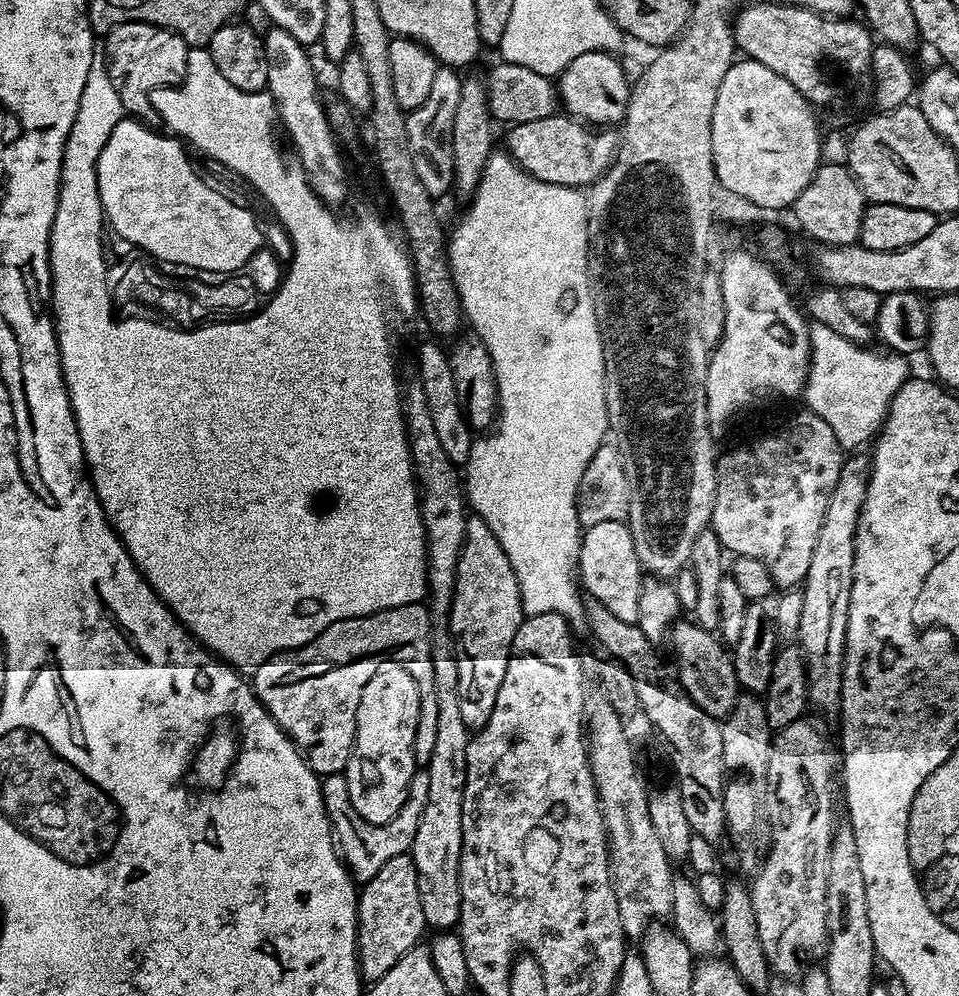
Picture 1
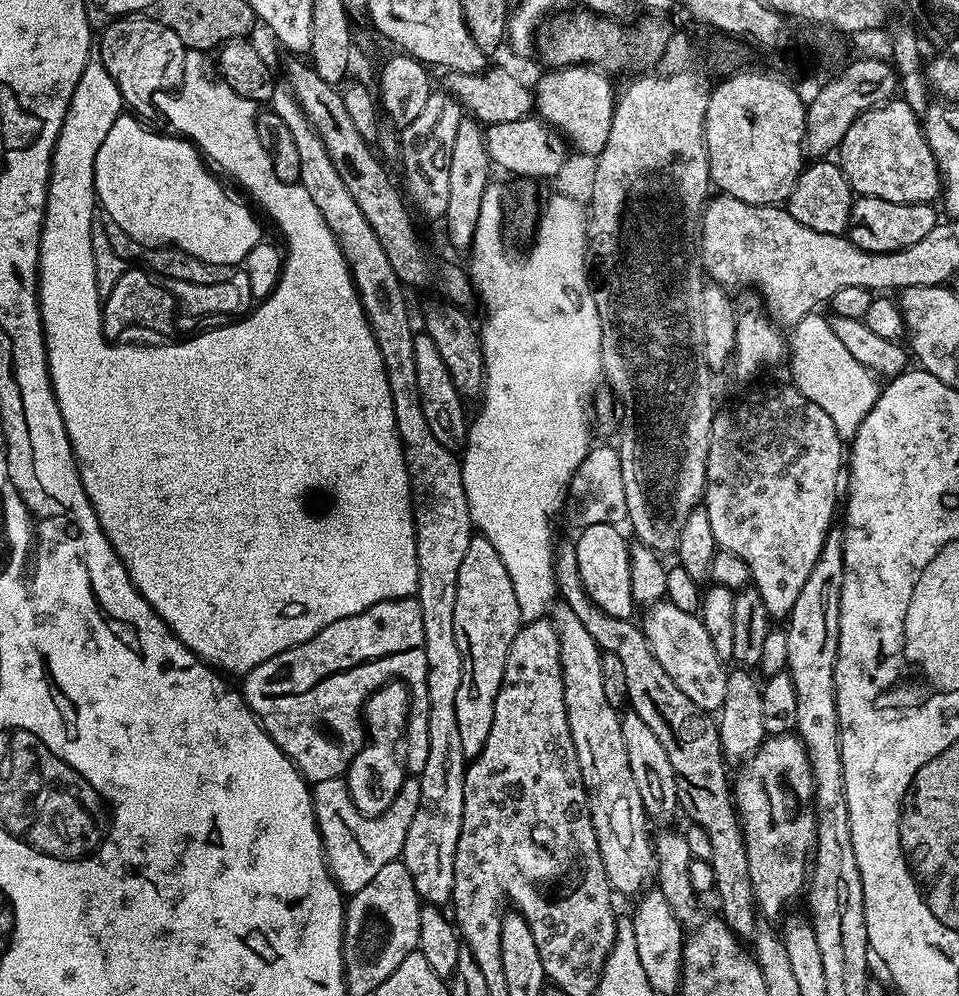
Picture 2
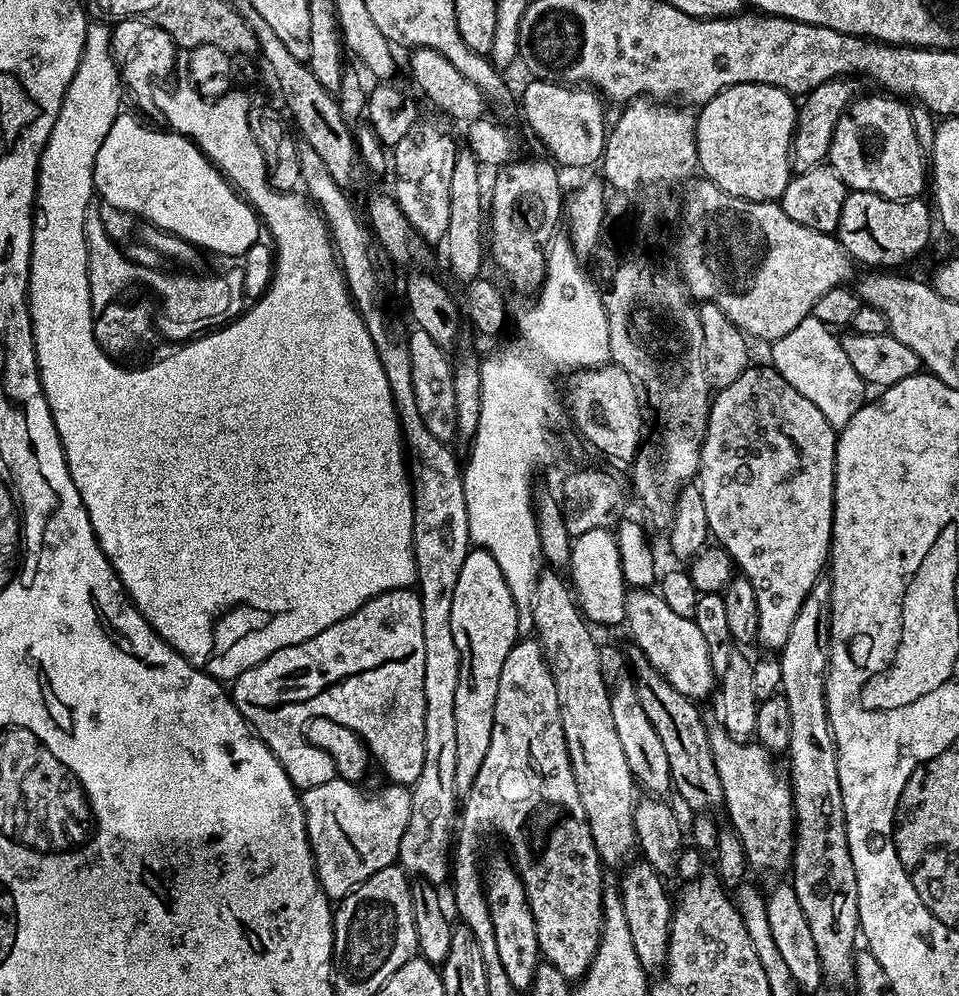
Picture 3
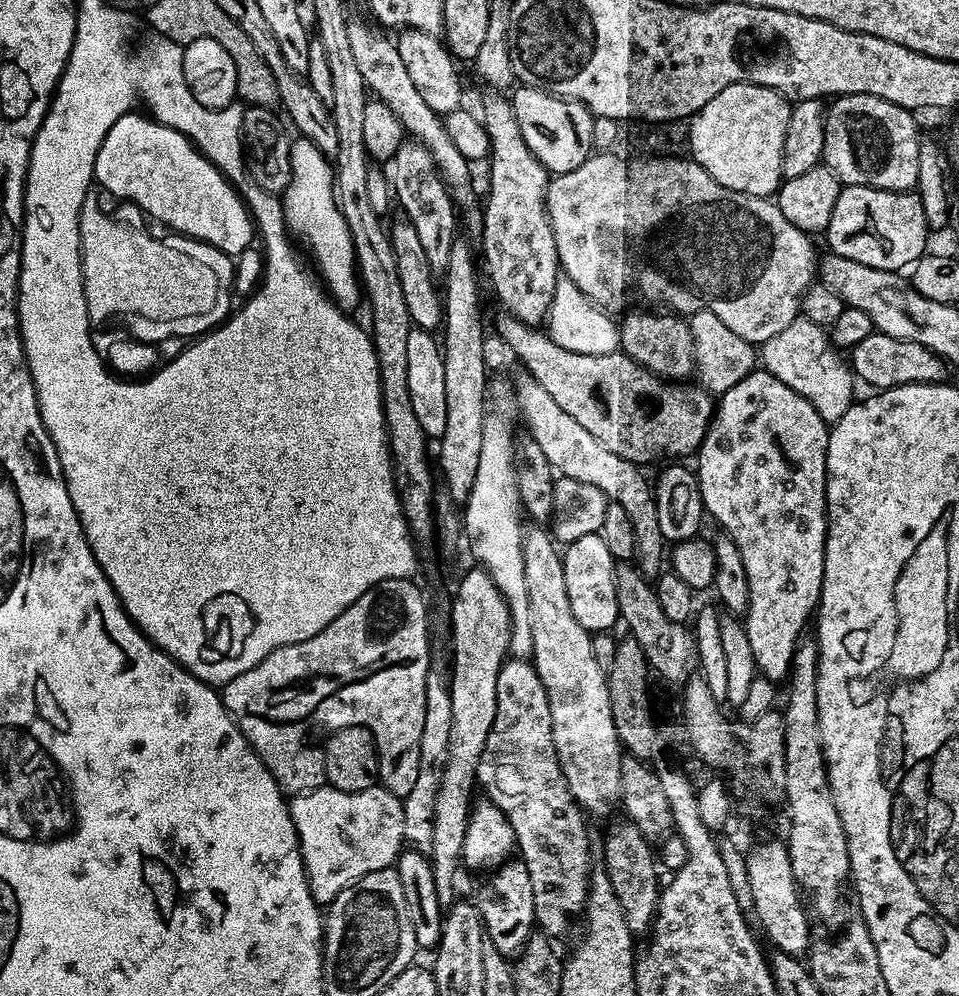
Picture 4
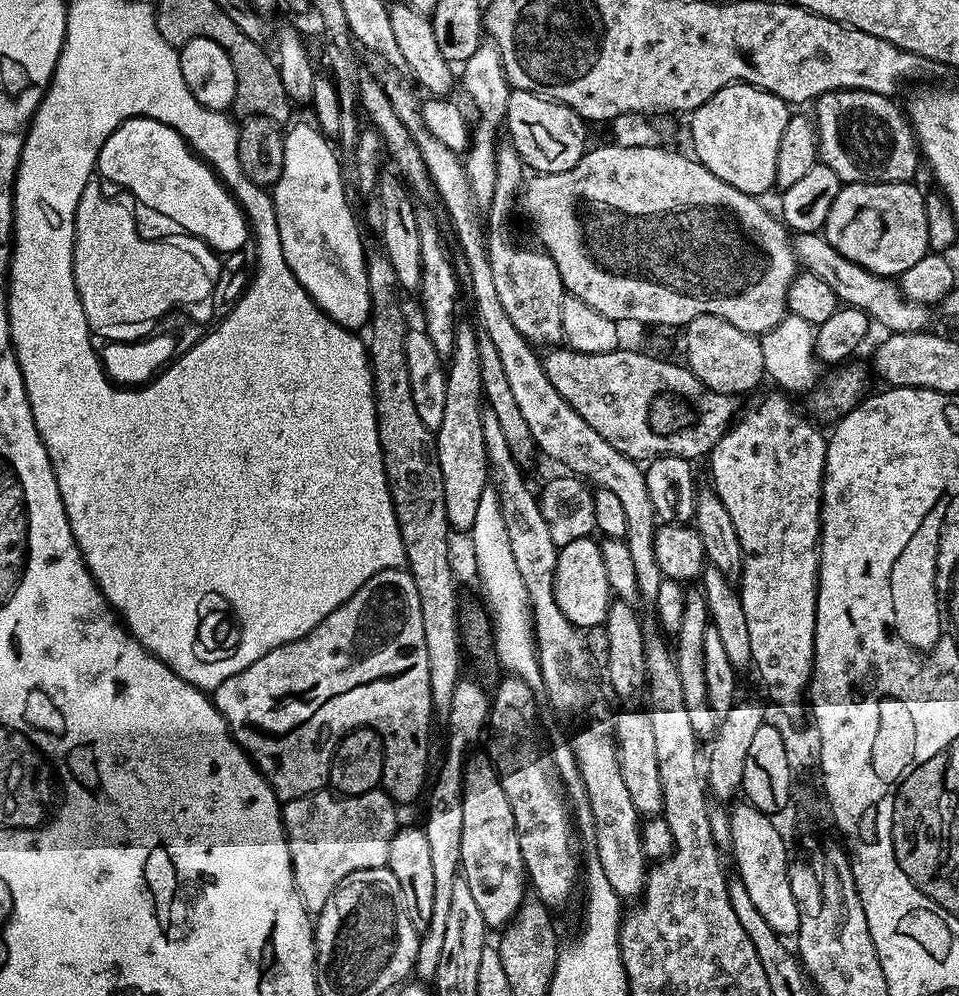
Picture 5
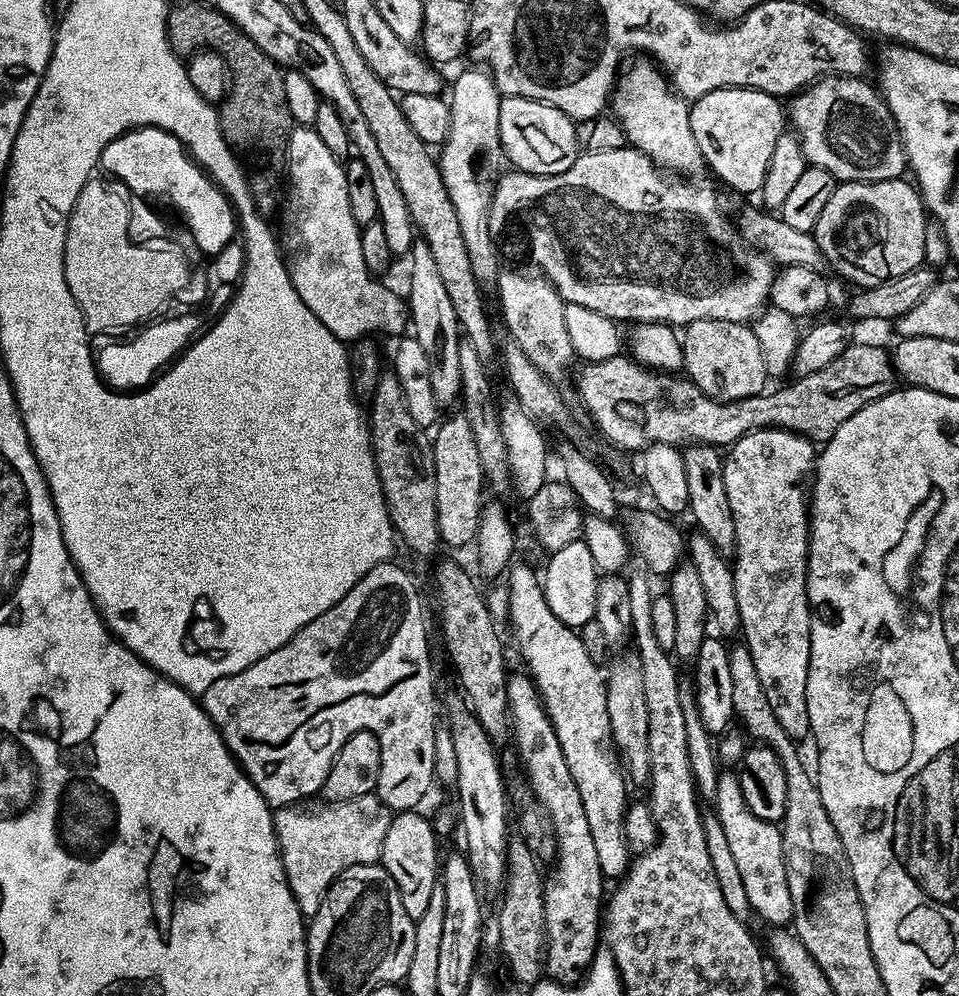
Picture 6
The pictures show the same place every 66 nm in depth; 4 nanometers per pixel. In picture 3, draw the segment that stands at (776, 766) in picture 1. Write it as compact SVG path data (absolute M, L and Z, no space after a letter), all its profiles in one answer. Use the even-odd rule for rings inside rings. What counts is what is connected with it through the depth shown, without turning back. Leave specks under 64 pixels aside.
M719 722L708 724L710 738L710 754L714 754L714 770L718 770L718 782L722 782L724 795L723 811L728 811L731 831L742 842L744 857L748 860L749 869L756 872L789 871L792 863L794 847L794 829L796 826L796 811L792 805L792 785L789 777L776 769L773 753L755 742L735 740Z

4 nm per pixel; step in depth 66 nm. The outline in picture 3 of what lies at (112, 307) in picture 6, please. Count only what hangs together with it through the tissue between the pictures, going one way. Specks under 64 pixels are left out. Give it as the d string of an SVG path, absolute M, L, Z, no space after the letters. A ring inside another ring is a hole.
M96 216L88 220L87 237L84 243L88 245L88 273L90 274L88 284L93 313L99 314L103 308L112 304L117 294L122 295L126 292L128 280L132 280L132 276L144 276L144 280L152 280L152 284L160 288L160 296L164 296L164 304L168 304L168 316L172 316L172 320L184 320L184 324L203 323L208 316L228 310L232 305L230 290L218 278L161 275L155 267L131 264L124 252L112 248L112 244L104 240L104 232L100 232L100 220L96 220Z

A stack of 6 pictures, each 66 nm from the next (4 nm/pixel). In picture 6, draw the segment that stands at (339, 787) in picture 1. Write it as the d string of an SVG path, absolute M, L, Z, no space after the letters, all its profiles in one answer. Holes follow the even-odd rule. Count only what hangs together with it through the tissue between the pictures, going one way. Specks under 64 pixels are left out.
M373 793L348 801L312 803L316 802L288 804L272 814L286 882L294 894L294 902L298 902L298 910L306 918L318 914L328 888L347 868L379 861L382 842L386 842L386 830L390 830L394 815Z

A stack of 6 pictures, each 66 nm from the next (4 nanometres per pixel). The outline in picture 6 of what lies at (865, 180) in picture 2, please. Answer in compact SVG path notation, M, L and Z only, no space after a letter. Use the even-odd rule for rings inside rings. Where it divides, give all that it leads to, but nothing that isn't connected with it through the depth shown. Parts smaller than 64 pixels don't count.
M826 76L824 79L816 81L815 84L809 84L804 91L796 93L795 96L791 97L789 104L792 105L787 105L786 108L787 119L790 121L795 135L800 138L800 145L804 151L804 157L808 159L809 165L814 168L826 170L838 182L845 180L899 180L905 175L904 172L906 172L904 143L900 140L900 131L896 125L896 120L890 114L888 104L885 102L884 97L880 95L879 91L873 85L871 88L866 81L867 79L857 78L855 76Z

